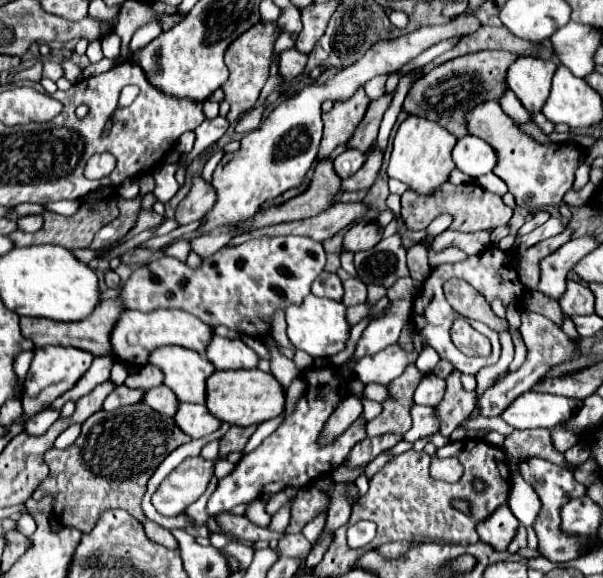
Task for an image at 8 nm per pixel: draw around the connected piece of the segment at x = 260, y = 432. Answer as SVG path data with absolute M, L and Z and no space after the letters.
M279 415L279 417L275 417L275 419L271 419L271 421L265 421L265 423L261 423L259 427L257 427L257 431L251 435L251 439L249 439L249 443L245 445L245 449L243 449L243 453L249 453L253 447L257 447L265 437L269 437L277 427L279 427L279 423L283 421L283 415Z

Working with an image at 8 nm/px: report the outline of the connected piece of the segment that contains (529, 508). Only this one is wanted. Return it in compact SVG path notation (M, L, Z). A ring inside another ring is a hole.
M516 466L516 470L511 477L511 493L507 499L509 509L513 511L513 515L519 519L519 523L523 527L529 527L535 523L539 509L541 509L541 501L535 493L535 489L525 483L525 479L521 477L521 473Z

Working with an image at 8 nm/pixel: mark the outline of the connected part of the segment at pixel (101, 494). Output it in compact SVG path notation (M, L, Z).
M145 403L125 405L115 411L101 409L85 419L79 439L69 449L49 449L45 453L49 475L35 489L33 499L41 499L47 493L53 493L57 497L57 521L69 527L77 527L83 533L95 527L101 513L109 509L125 509L145 525L147 537L169 549L179 549L177 539L169 529L163 529L145 519L141 511L141 497L159 463L171 451L189 441L191 437L185 435L171 417L161 417L161 413L149 409Z

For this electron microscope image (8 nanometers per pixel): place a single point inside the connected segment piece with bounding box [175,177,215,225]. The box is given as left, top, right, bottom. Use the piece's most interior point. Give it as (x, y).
(200, 199)

